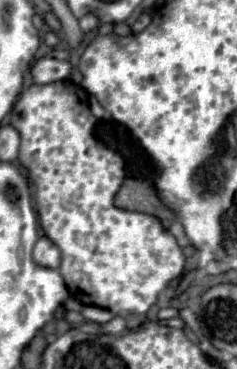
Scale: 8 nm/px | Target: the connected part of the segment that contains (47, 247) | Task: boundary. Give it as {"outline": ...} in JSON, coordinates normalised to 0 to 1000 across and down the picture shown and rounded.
{"outline":[[[177,640],[143,667],[143,710],[177,726],[236,732],[253,721],[253,705],[253,678],[194,640]]]}

